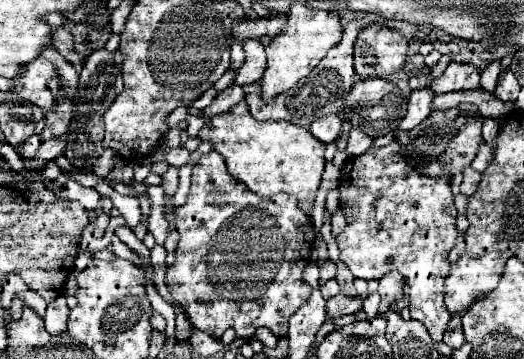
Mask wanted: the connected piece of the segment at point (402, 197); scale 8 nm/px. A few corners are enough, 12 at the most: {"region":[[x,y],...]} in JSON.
{"region":[[391,142],[341,170],[339,260],[397,270],[439,342],[457,238],[451,172]]}

